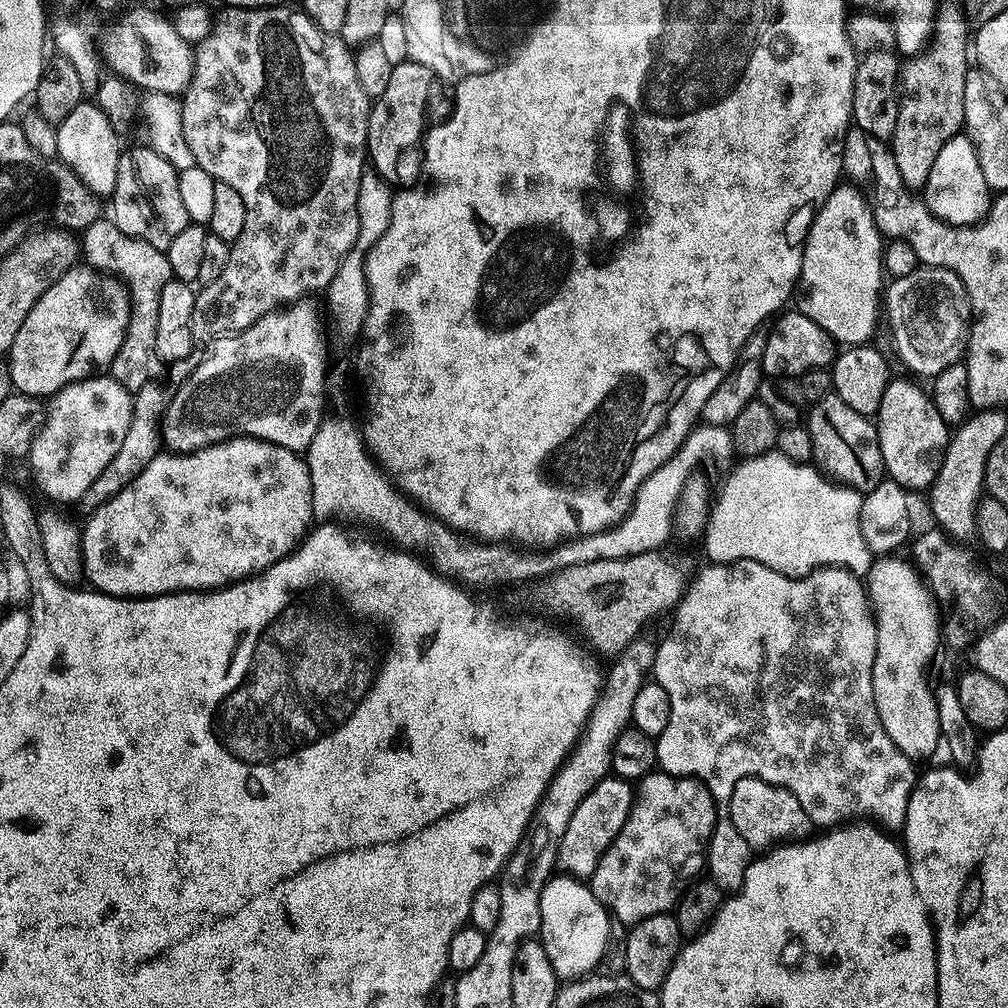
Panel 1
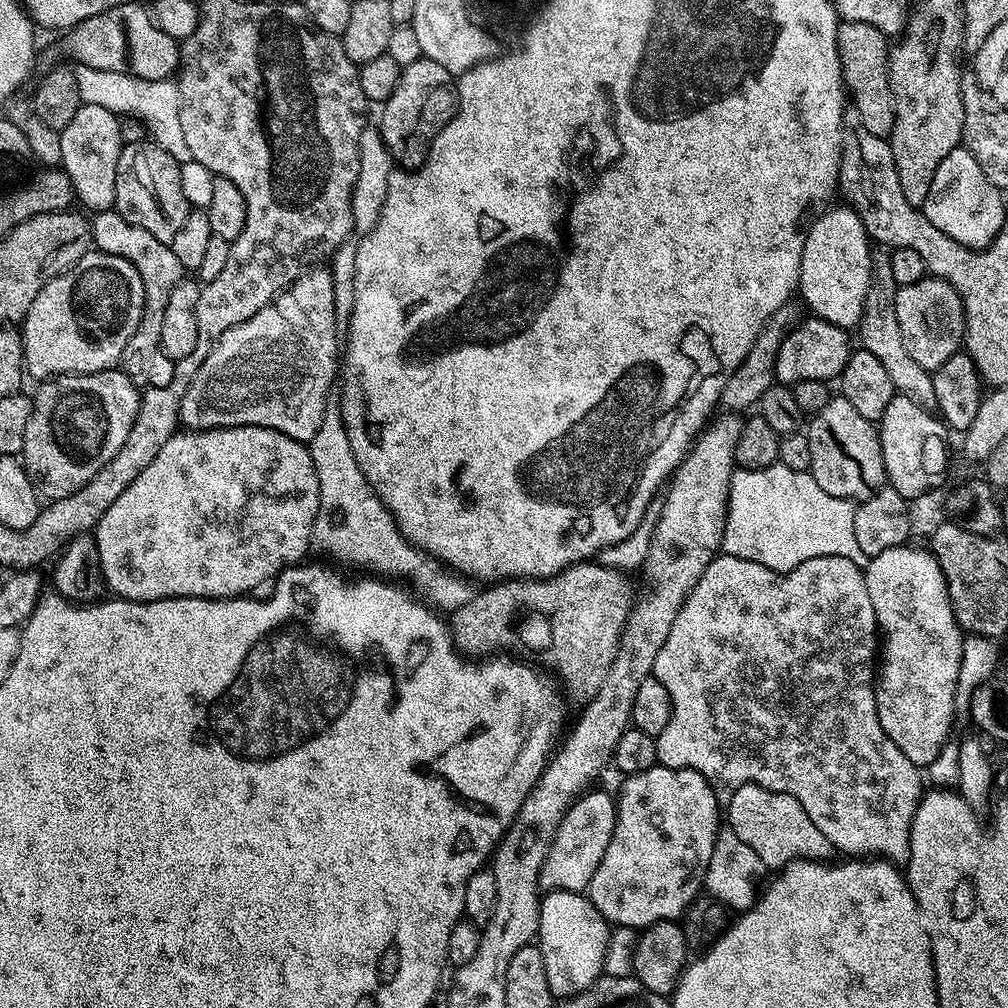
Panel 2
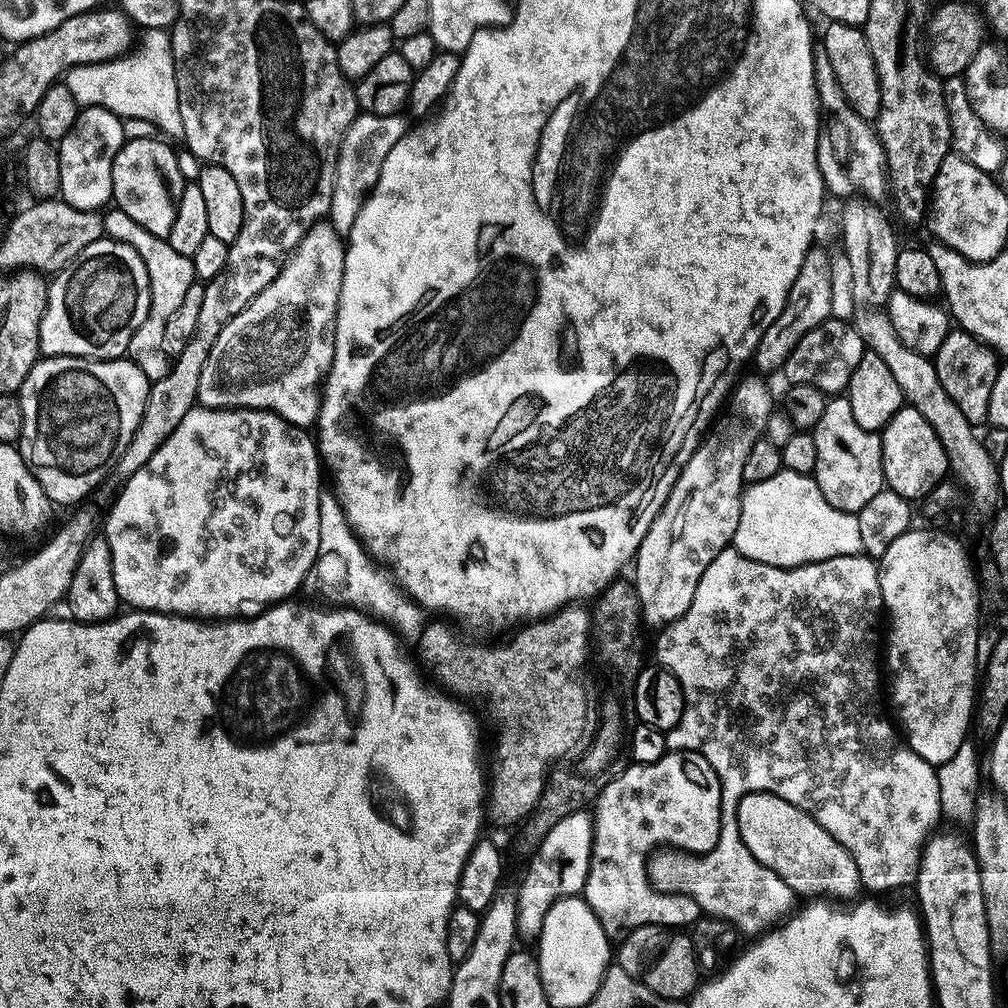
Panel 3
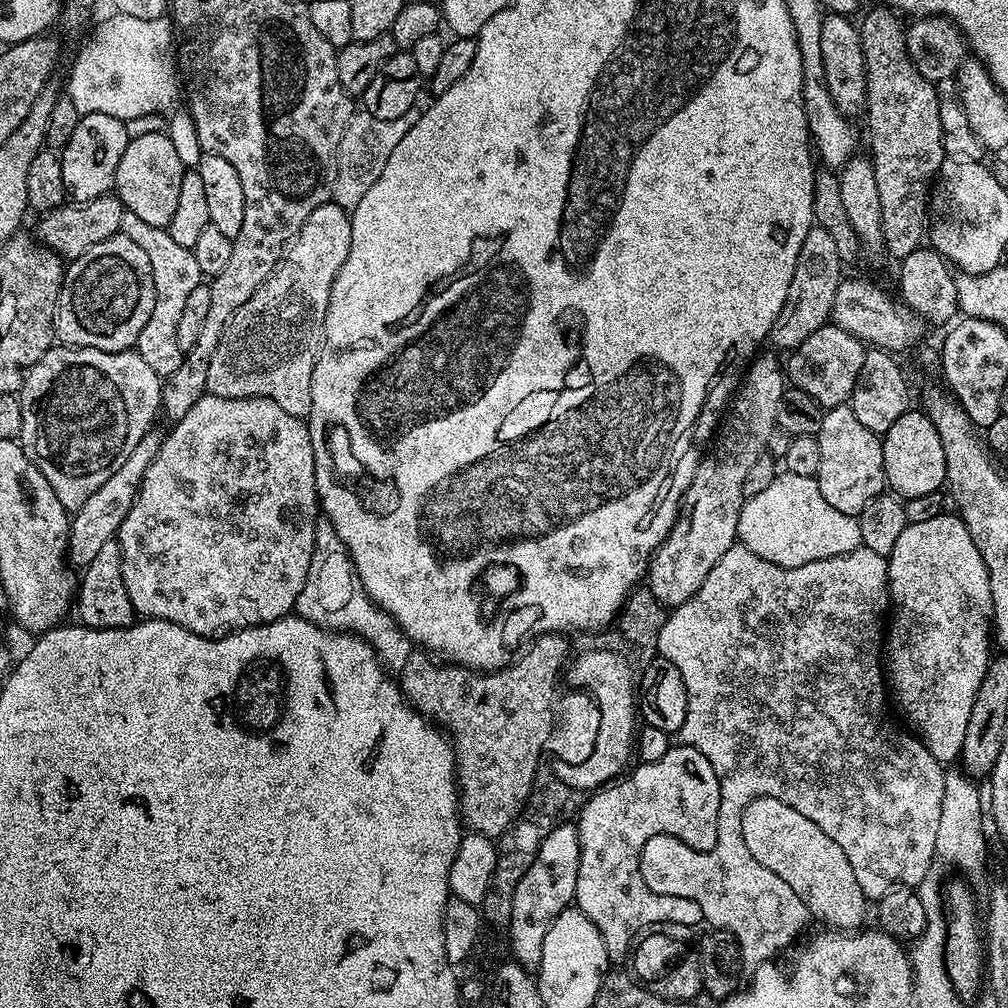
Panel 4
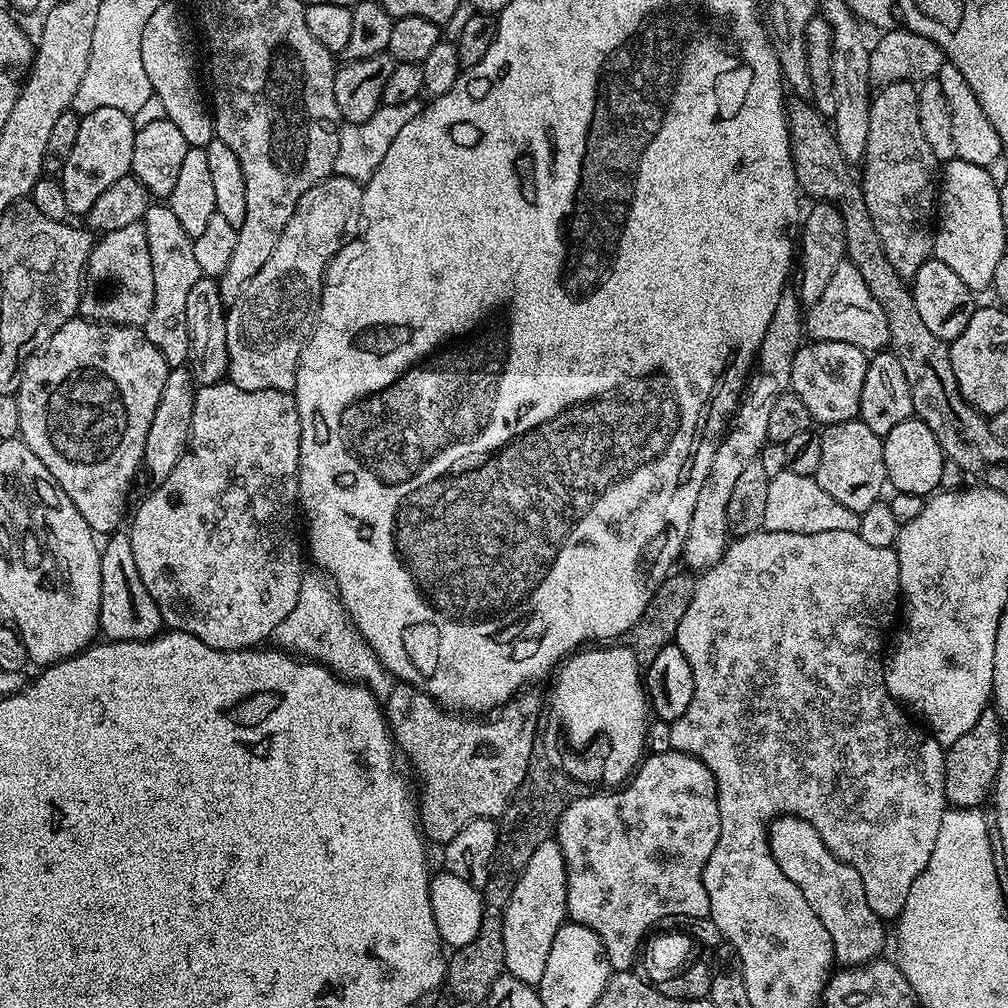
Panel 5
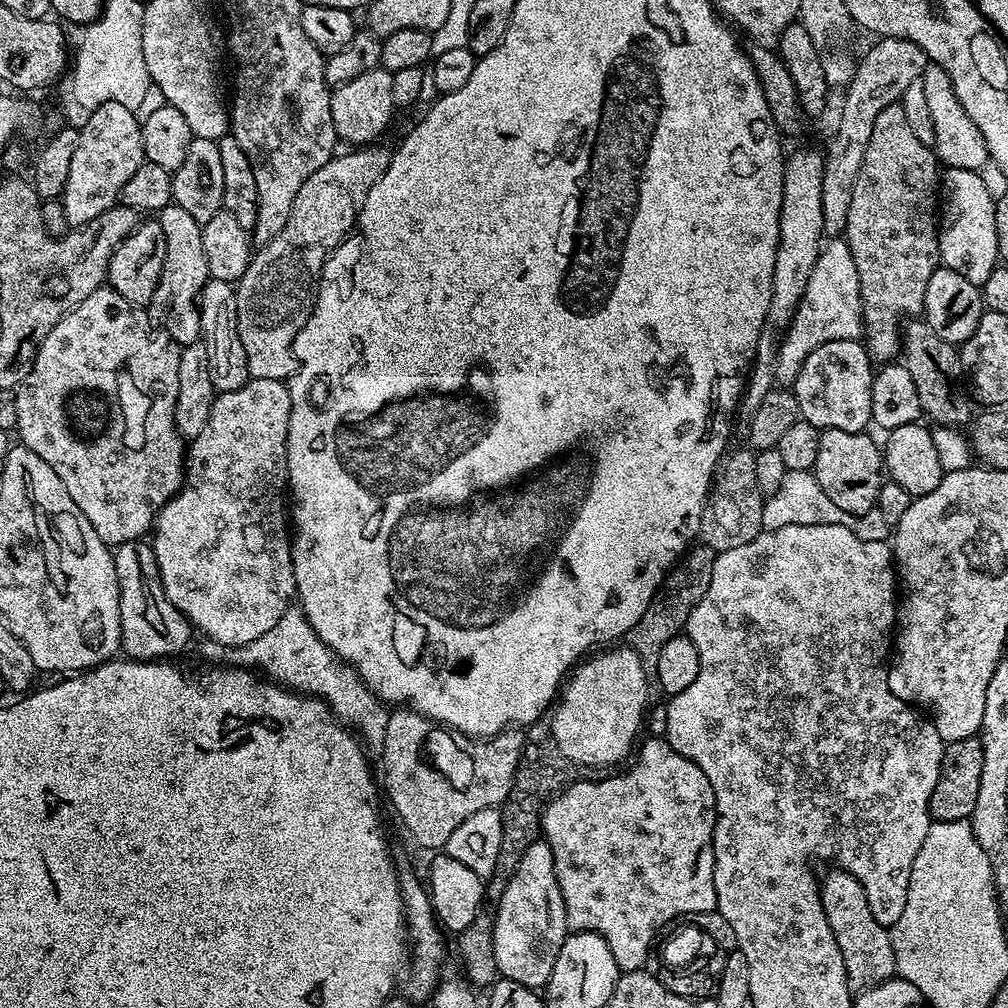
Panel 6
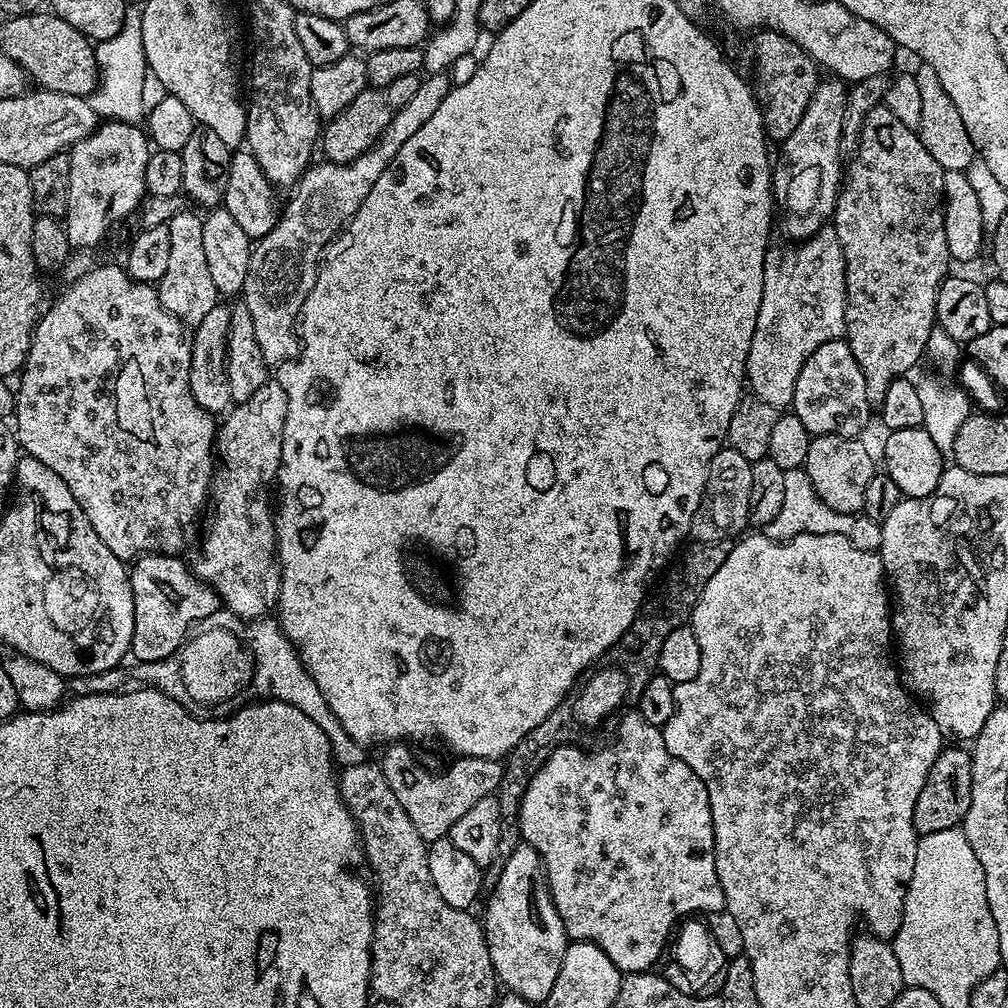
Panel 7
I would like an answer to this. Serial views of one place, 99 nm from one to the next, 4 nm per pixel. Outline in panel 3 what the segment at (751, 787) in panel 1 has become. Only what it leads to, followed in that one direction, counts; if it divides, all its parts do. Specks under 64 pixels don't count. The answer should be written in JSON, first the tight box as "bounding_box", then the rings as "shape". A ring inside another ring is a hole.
{"bounding_box":[736,792,861,898],"shape":[[[769,792],[746,794],[736,807],[736,821],[742,834],[742,842],[746,842],[746,850],[750,850],[750,854],[754,854],[754,858],[762,862],[762,866],[774,870],[774,874],[778,874],[778,878],[782,878],[782,882],[786,882],[793,893],[800,895],[801,892],[808,896],[804,898],[833,898],[832,896],[855,897],[855,892],[861,891],[860,875],[858,866],[854,866],[854,858],[850,858],[848,851],[833,836],[826,834],[826,830],[822,830],[822,826],[818,826],[818,822],[814,822],[814,818],[806,814],[806,810],[786,802],[786,798],[778,798]]]}

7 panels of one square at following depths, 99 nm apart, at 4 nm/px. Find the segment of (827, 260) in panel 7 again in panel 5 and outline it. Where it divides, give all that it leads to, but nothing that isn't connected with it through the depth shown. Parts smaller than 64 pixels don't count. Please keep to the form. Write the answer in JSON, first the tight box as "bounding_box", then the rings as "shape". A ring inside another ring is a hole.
{"bounding_box":[806,262,890,354],"shape":[[[847,262],[840,264],[838,270],[834,270],[834,278],[830,278],[830,284],[823,291],[822,298],[818,298],[818,302],[807,309],[806,332],[812,340],[850,342],[850,346],[858,346],[869,354],[875,354],[889,347],[890,326],[886,322],[886,314],[882,311],[882,306],[878,306],[874,294],[870,294],[862,274],[858,274],[856,267]]]}

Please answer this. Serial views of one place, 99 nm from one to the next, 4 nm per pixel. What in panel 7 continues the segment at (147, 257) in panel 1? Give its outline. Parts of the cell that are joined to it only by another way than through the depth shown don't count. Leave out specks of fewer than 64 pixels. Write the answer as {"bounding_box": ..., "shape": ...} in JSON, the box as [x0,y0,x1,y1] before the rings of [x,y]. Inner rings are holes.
{"bounding_box":[158,210,218,326],"shape":[[[185,210],[174,214],[167,225],[170,234],[170,258],[166,265],[166,274],[162,274],[158,282],[160,301],[185,326],[195,326],[202,322],[202,318],[206,318],[206,314],[210,314],[210,310],[218,307],[218,293],[210,278],[206,249],[202,242],[204,221],[191,210]]]}

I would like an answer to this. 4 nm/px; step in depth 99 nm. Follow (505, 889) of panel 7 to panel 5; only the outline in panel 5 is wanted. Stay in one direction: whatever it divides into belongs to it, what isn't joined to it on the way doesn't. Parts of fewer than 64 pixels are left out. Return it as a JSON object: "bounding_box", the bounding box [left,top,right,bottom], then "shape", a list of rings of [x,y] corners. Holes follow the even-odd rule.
{"bounding_box":[502,838,568,986],"shape":[[[555,838],[548,839],[534,851],[530,862],[518,878],[514,892],[510,896],[509,905],[506,906],[502,937],[505,942],[505,969],[507,975],[518,978],[522,982],[536,986],[539,985],[542,973],[546,971],[546,961],[550,959],[550,946],[554,946],[554,934],[564,923],[568,914],[566,902],[566,862],[562,858],[560,843]]]}

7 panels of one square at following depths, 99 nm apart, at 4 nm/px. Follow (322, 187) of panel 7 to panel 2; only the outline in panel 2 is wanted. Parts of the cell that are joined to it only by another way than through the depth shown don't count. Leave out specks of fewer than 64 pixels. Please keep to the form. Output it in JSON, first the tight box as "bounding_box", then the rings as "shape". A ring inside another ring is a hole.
{"bounding_box":[180,266,338,442],"shape":[[[312,266],[301,272],[299,278],[293,280],[289,288],[284,289],[280,295],[275,296],[265,308],[258,310],[258,314],[254,314],[254,318],[246,318],[246,322],[226,330],[226,334],[222,334],[215,340],[206,362],[202,362],[198,374],[194,374],[194,378],[186,386],[186,394],[182,394],[180,423],[185,429],[194,432],[205,432],[211,428],[262,426],[270,430],[278,430],[290,438],[305,442],[311,442],[314,434],[318,434],[318,426],[322,426],[323,411],[326,410],[327,392],[338,380],[338,348],[336,352],[336,329],[338,329],[338,323],[334,308],[334,282],[332,281],[331,271],[327,267],[320,267],[324,266]]]}

